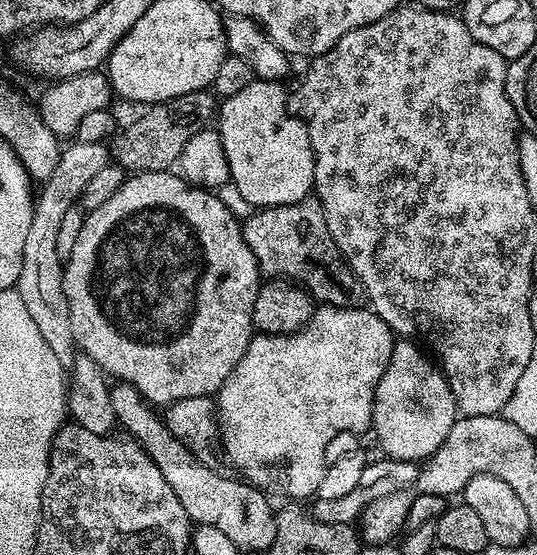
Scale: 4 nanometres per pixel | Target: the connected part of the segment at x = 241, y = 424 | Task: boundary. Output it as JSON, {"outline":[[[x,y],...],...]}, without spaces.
{"outline":[[[321,306],[314,311],[312,318],[298,332],[287,332],[284,334],[257,334],[250,340],[243,358],[231,370],[231,374],[223,382],[223,386],[215,394],[215,407],[219,421],[219,440],[223,445],[223,452],[229,455],[229,460],[238,468],[240,475],[254,488],[260,488],[262,492],[270,497],[290,496],[290,501],[308,501],[317,496],[319,482],[323,482],[323,470],[325,469],[325,455],[327,446],[335,434],[344,432],[355,432],[365,434],[370,431],[373,422],[373,399],[379,378],[383,378],[383,370],[387,370],[387,362],[391,360],[391,350],[395,343],[395,333],[389,329],[387,322],[379,318],[374,312],[365,306],[354,306],[352,308],[330,308]]]}

